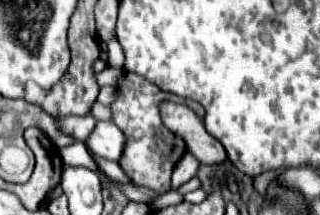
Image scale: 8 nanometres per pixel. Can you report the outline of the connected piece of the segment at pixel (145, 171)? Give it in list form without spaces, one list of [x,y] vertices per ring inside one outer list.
[[[127,73],[121,85],[121,97],[111,107],[111,111],[115,113],[115,125],[119,125],[123,133],[127,133],[127,149],[119,159],[119,165],[135,185],[149,187],[157,193],[167,193],[171,189],[171,171],[175,163],[181,159],[181,155],[185,153],[185,143],[177,135],[173,135],[161,121],[163,101],[187,103],[187,107],[191,107],[199,117],[203,117],[203,107],[197,101],[163,93],[161,89],[155,89],[155,85],[151,85],[147,79],[135,73]]]

